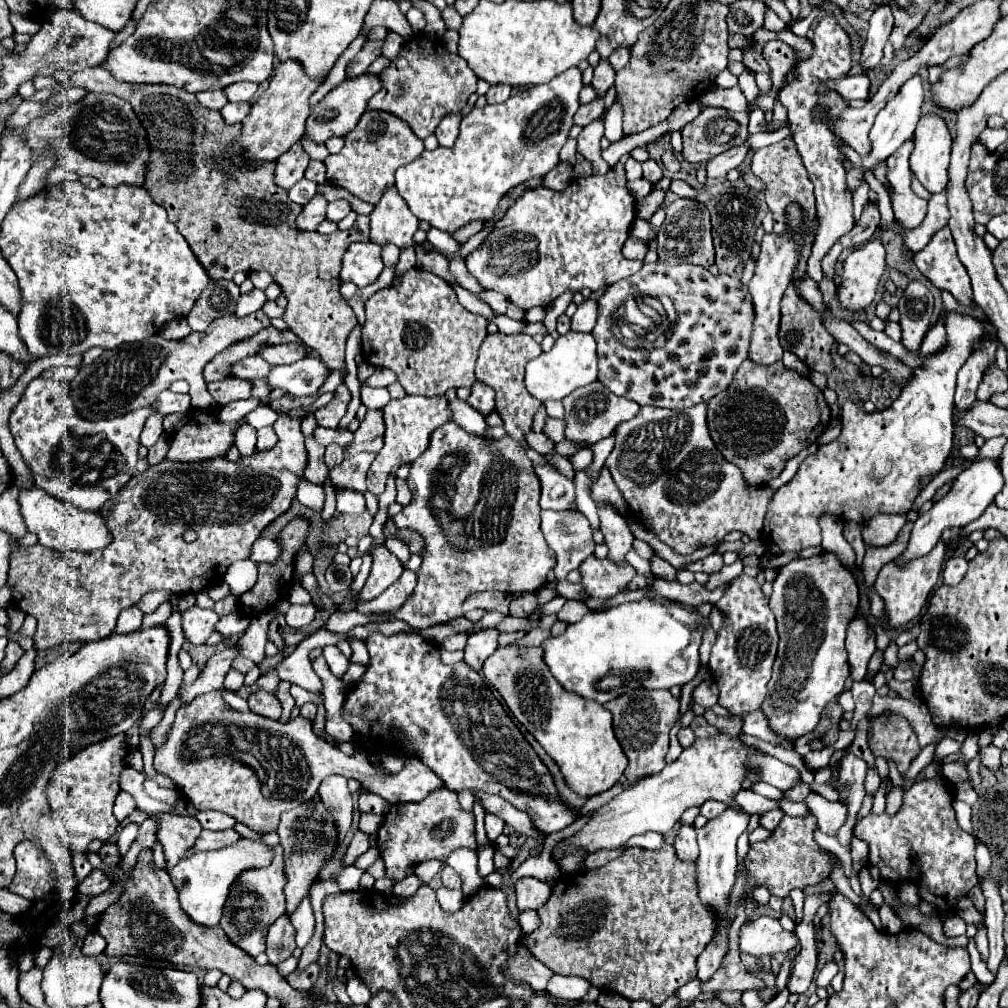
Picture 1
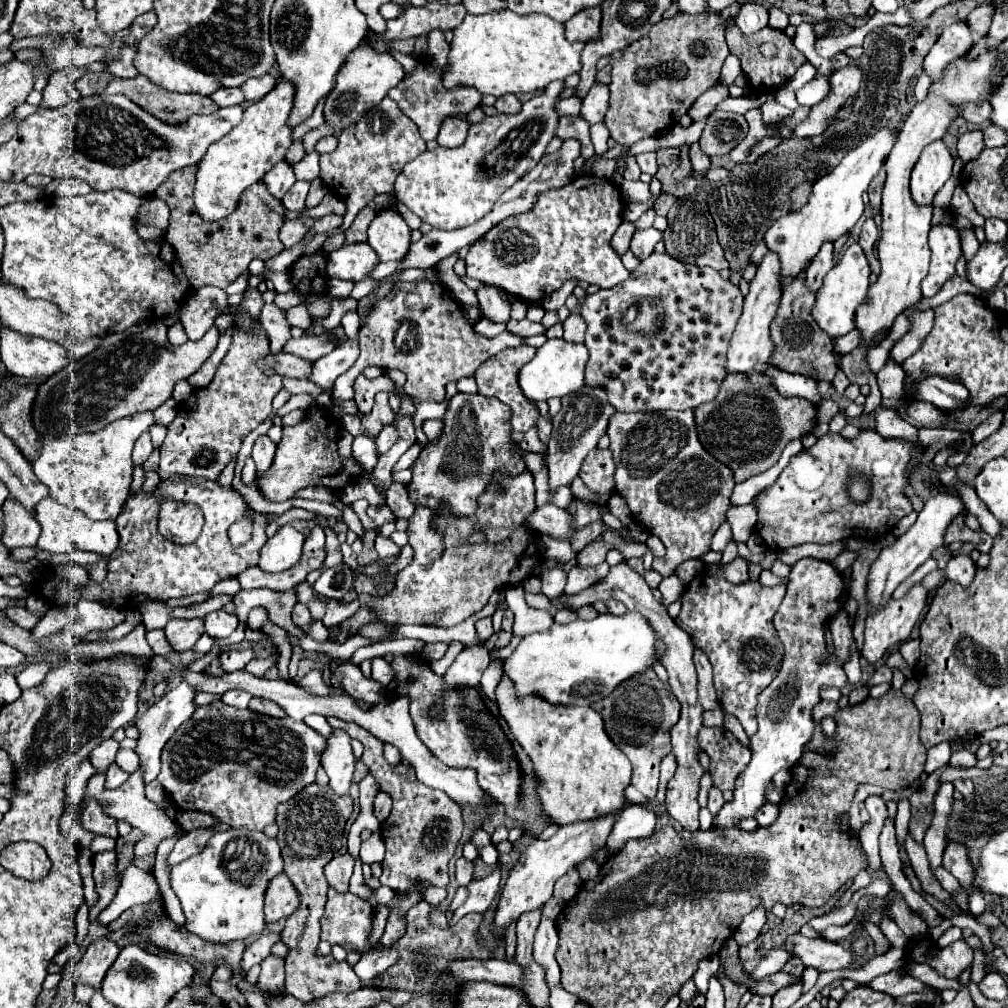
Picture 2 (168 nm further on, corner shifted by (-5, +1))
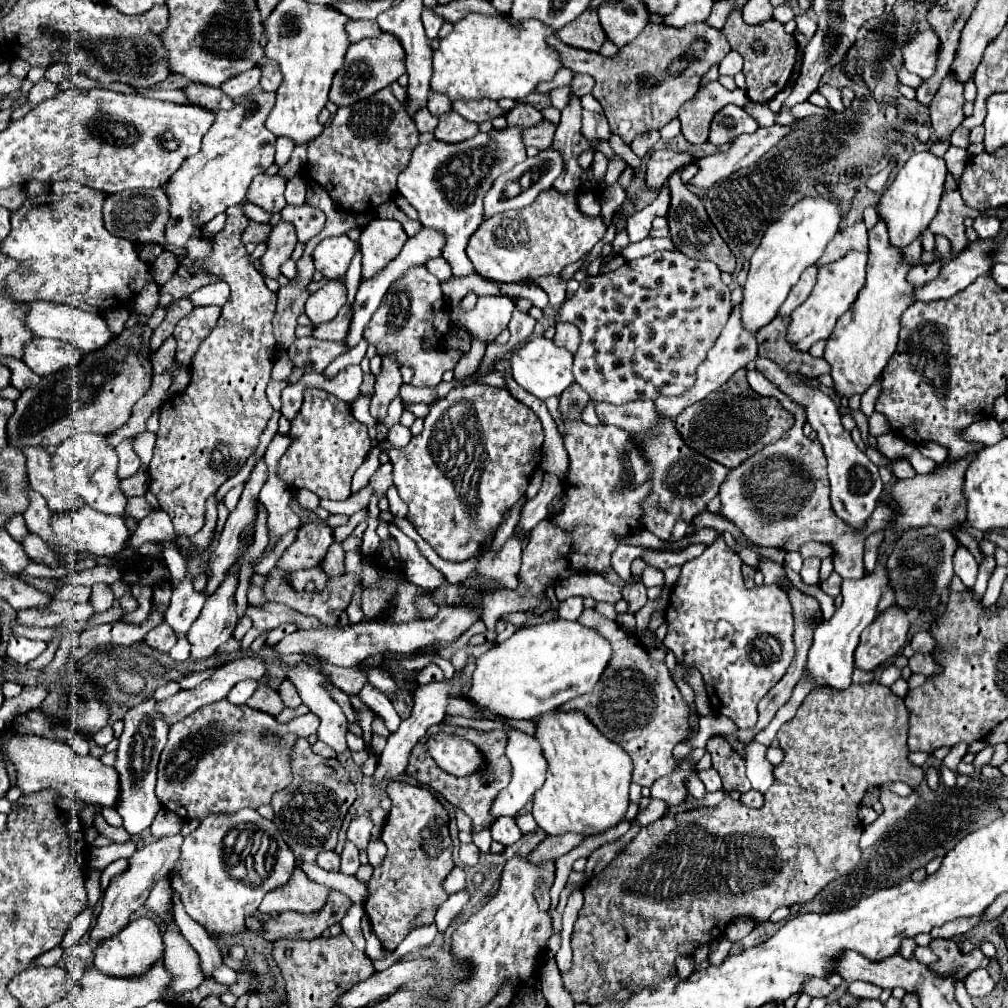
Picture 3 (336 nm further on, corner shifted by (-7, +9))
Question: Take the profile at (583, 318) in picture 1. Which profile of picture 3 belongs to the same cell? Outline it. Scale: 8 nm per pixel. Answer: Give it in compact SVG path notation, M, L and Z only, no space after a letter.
M556 323L554 343L566 347L572 353L576 353L576 349L580 345L580 331L576 329L574 323Z

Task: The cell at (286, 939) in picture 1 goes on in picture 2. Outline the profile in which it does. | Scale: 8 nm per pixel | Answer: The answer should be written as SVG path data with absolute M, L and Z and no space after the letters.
M270 955L260 963L260 967L262 967L262 971L260 971L260 977L258 977L258 989L264 993L264 1001L268 1001L270 997L286 995L282 957Z

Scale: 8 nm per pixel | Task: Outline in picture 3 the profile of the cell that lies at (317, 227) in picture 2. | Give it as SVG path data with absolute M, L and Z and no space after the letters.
M304 203L304 205L286 205L282 209L282 221L290 221L296 227L296 235L298 241L306 243L308 239L312 239L314 235L318 235L324 229L326 223L326 215L324 211Z

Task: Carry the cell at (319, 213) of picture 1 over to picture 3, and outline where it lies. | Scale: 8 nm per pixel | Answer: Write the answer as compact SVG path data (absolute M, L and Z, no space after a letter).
M280 221L272 229L272 235L270 235L270 241L268 241L268 251L260 259L262 275L278 279L280 265L290 259L296 243L298 243L298 239L296 239L296 231L292 231L292 223Z

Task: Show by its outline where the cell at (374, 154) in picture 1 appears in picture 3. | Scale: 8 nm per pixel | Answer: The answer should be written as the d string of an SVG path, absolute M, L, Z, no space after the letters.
M386 87L350 107L338 107L338 113L334 115L332 123L324 127L322 135L308 143L308 163L304 167L304 175L322 185L332 197L332 201L340 203L346 213L372 211L380 203L386 203L398 195L396 177L408 165L412 149L418 145L418 135L420 133L416 131L414 119L392 95L392 89Z

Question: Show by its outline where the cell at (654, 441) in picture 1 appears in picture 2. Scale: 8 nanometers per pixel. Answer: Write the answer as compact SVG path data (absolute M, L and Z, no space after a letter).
M652 411L652 413L614 413L606 429L610 437L610 449L618 463L616 469L616 493L628 503L634 521L642 523L650 535L656 535L664 547L666 557L654 561L654 569L662 577L670 577L674 569L686 561L696 559L710 551L710 541L714 531L726 521L726 511L730 509L728 497L734 489L732 471L718 463L710 453L698 443L694 431L692 411Z

